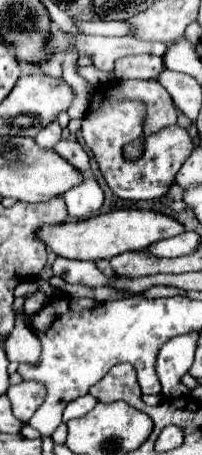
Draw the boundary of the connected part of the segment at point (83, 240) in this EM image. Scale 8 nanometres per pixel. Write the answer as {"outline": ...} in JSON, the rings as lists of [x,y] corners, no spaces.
{"outline":[[[116,210],[116,212],[108,212],[108,214],[100,214],[88,220],[78,220],[78,222],[60,222],[60,224],[50,224],[50,226],[42,226],[42,230],[38,230],[38,238],[42,238],[42,242],[56,254],[62,258],[70,258],[70,260],[98,260],[92,256],[104,256],[104,258],[112,258],[118,256],[122,252],[130,252],[130,250],[144,250],[150,244],[170,238],[170,236],[178,236],[184,232],[184,226],[180,226],[180,222],[160,214],[160,212],[152,212],[152,210]]]}

